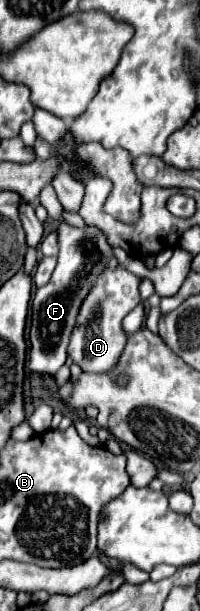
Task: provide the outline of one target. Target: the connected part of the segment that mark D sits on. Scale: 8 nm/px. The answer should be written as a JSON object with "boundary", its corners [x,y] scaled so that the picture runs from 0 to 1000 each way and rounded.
{"boundary":[[[580,434],[570,440],[530,437],[520,447],[500,447],[500,457],[480,457],[480,463],[460,466],[460,476],[400,499],[400,516],[380,519],[380,535],[340,565],[340,581],[410,607],[520,614],[580,604],[580,594],[600,591],[600,581],[620,574],[620,561],[640,558],[610,525],[640,509],[660,509],[700,496],[700,460],[710,457],[690,450],[650,447],[610,434]]]}

